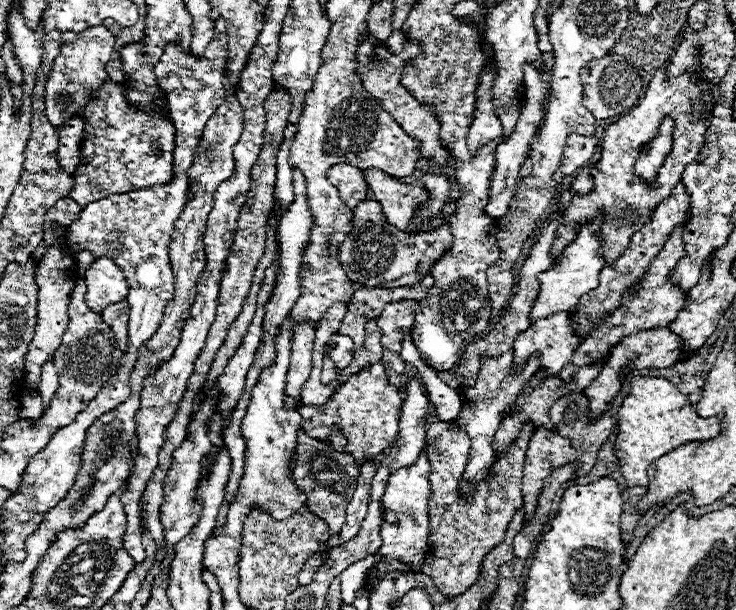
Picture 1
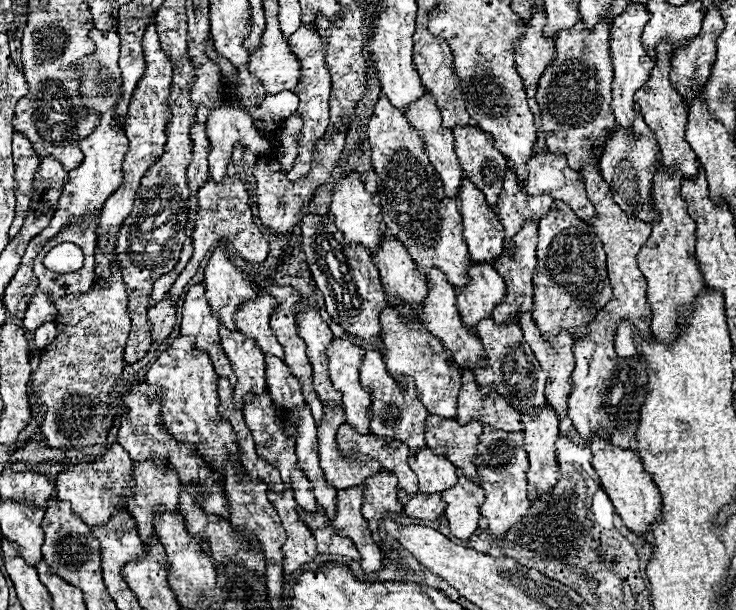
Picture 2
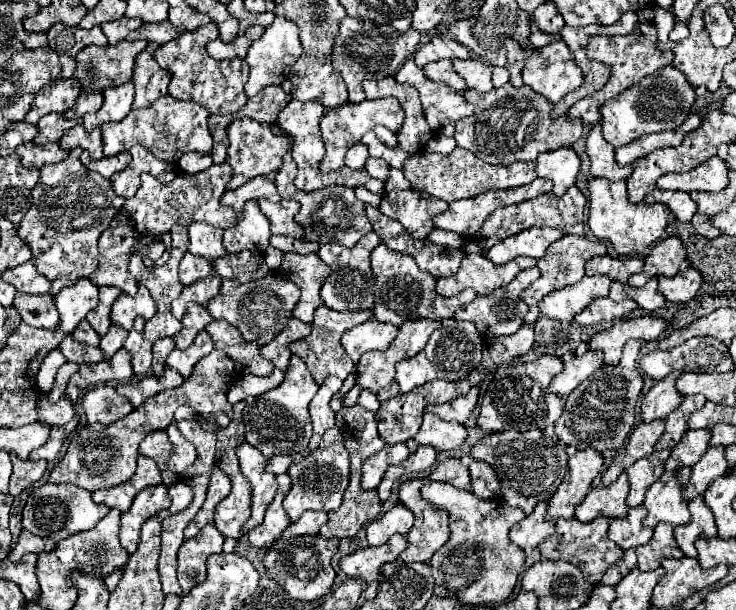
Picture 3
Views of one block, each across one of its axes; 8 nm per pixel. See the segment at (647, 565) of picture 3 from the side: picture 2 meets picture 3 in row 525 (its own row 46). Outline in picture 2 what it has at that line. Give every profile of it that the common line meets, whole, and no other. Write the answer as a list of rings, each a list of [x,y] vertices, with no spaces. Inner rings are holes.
[[[660,44],[660,56],[656,60],[656,66],[650,72],[650,78],[644,82],[644,86],[640,90],[636,90],[634,94],[634,102],[640,108],[640,114],[644,118],[644,122],[652,128],[652,132],[656,134],[656,140],[660,144],[660,154],[662,154],[662,164],[668,168],[668,172],[680,172],[684,178],[696,178],[698,174],[698,162],[696,162],[696,154],[692,152],[692,148],[688,148],[688,142],[684,140],[684,130],[686,130],[686,108],[678,96],[676,90],[672,90],[670,86],[670,48],[668,44]]]

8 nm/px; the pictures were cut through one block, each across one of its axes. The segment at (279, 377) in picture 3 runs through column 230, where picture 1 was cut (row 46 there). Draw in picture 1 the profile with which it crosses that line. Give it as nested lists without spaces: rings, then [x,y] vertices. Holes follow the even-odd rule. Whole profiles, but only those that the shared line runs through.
[[[392,30],[392,34],[386,38],[384,46],[386,46],[390,52],[394,52],[394,54],[402,52],[402,46],[404,46],[404,34],[402,34],[400,30]]]

